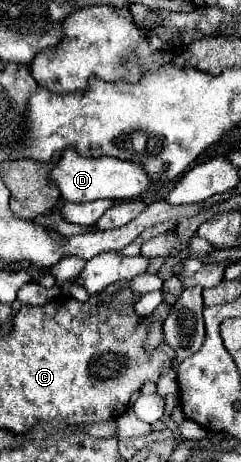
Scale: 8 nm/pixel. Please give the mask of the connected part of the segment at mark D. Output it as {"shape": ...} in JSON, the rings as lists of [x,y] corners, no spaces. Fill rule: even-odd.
{"shape":[[[74,148],[64,152],[62,160],[50,172],[50,178],[54,178],[56,186],[62,192],[62,198],[68,202],[94,202],[102,198],[122,202],[122,200],[138,198],[150,186],[150,178],[146,176],[146,170],[142,170],[142,166],[138,166],[136,162],[106,158],[106,156],[86,158],[86,156],[80,156]]]}

